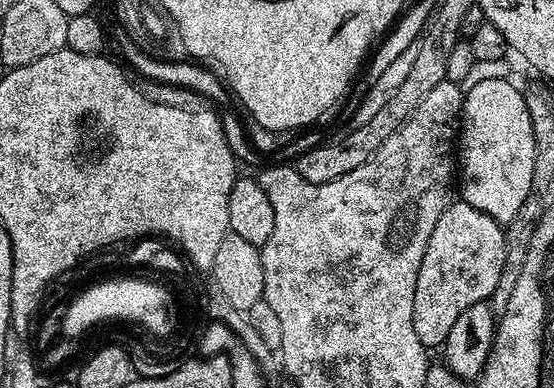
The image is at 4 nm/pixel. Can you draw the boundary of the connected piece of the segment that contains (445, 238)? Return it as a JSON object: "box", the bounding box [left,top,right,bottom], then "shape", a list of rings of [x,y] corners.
{"box":[412,201,506,349],"shape":[[[461,201],[451,202],[432,237],[428,237],[428,249],[424,249],[424,261],[420,261],[420,273],[416,277],[416,301],[412,301],[412,325],[416,325],[416,337],[427,349],[438,349],[448,337],[448,329],[456,317],[477,303],[489,300],[500,285],[500,273],[504,273],[506,260],[506,233],[503,224],[497,223],[488,213],[472,209]]]}

